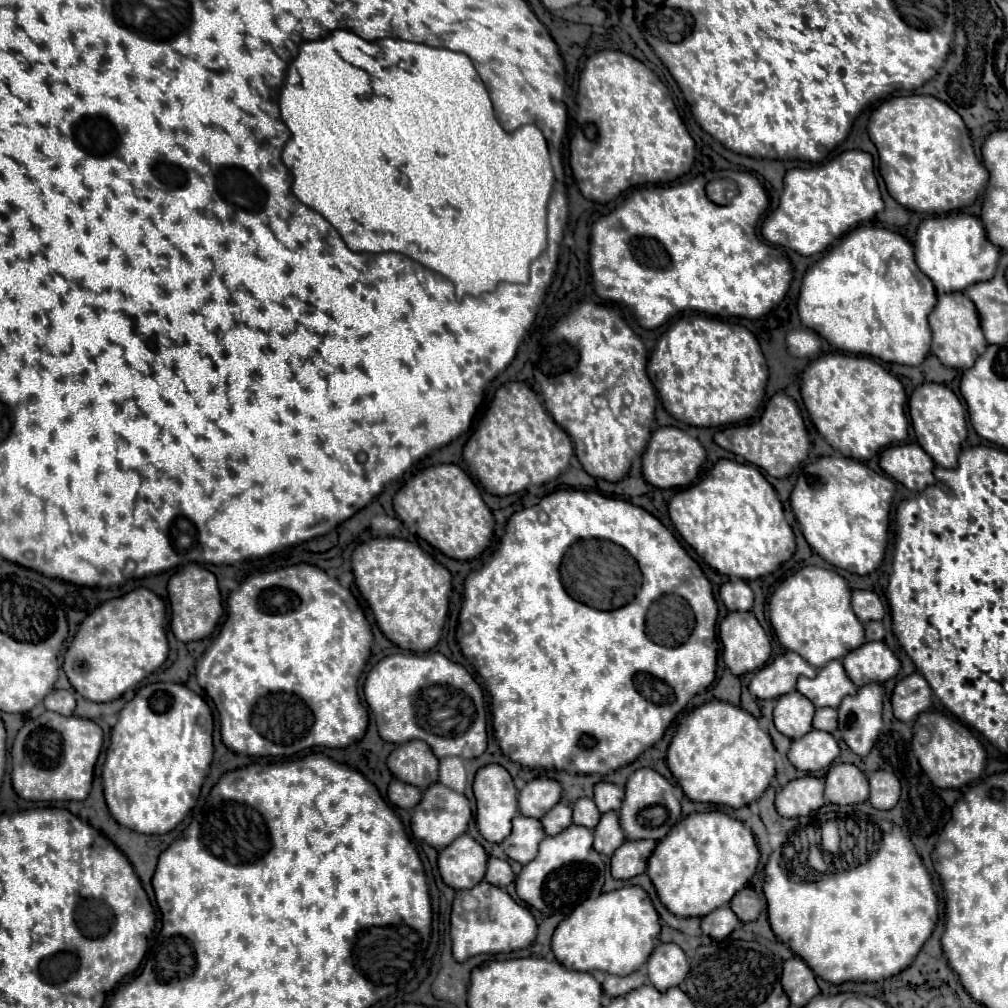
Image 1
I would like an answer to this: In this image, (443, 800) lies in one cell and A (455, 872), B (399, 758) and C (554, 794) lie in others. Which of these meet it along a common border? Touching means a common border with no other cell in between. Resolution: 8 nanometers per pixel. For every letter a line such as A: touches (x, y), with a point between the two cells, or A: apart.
A: touches (451, 841)
B: touches (430, 785)
C: apart

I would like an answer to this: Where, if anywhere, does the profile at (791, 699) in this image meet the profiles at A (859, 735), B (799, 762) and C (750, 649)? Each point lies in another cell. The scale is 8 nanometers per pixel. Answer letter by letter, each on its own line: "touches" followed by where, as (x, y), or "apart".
A: apart
B: touches (803, 735)
C: apart

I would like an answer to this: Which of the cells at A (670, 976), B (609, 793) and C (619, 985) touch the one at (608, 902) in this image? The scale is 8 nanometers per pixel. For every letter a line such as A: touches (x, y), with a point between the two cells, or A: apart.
A: touches (651, 953)
B: apart
C: touches (621, 975)

